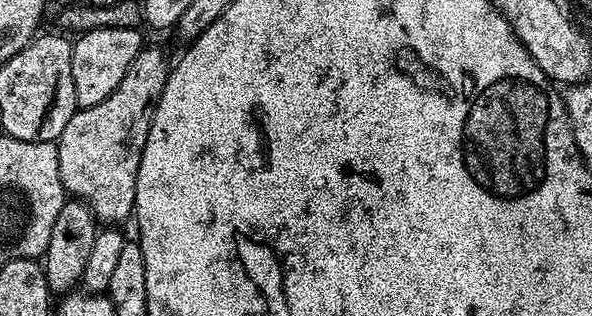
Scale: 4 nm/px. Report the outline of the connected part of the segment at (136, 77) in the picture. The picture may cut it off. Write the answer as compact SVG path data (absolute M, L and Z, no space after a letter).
M151 44L144 45L139 55L129 64L129 72L117 84L117 88L101 104L93 104L76 109L75 115L65 124L65 132L57 139L59 147L59 171L63 181L63 189L72 199L85 203L96 219L103 224L123 224L135 212L135 193L137 192L137 172L141 164L141 156L145 148L145 140L149 136L149 128L153 120L155 106L159 103L161 92L165 88L165 80L169 73L169 61Z

